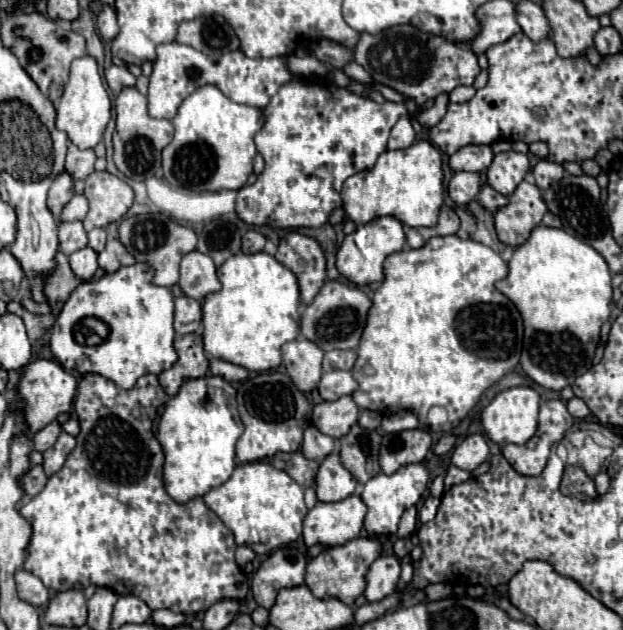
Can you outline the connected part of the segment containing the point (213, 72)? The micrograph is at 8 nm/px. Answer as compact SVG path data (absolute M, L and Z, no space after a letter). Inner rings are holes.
M171 42L163 44L157 50L157 58L153 60L153 72L149 76L149 114L151 118L165 118L171 120L177 114L181 102L193 94L197 88L205 84L217 86L223 94L231 100L249 104L255 108L265 108L267 102L277 94L277 90L291 80L291 72L287 70L287 56L285 58L247 58L241 50L221 56L205 56L203 52Z

